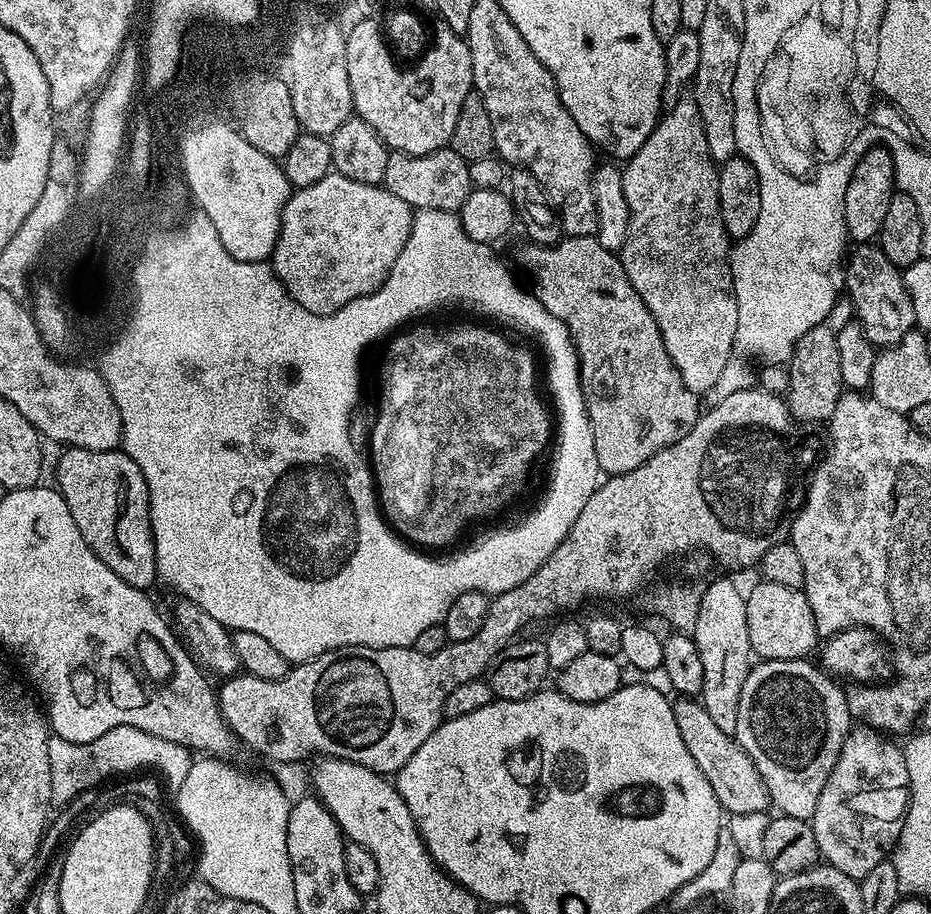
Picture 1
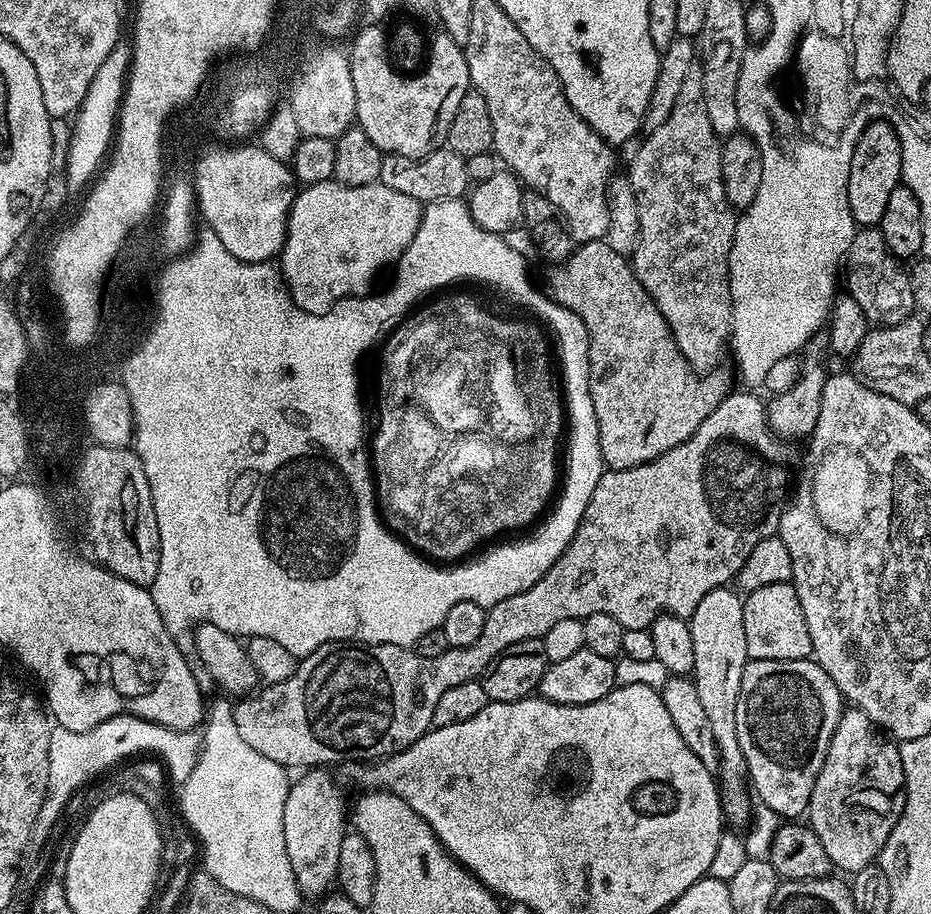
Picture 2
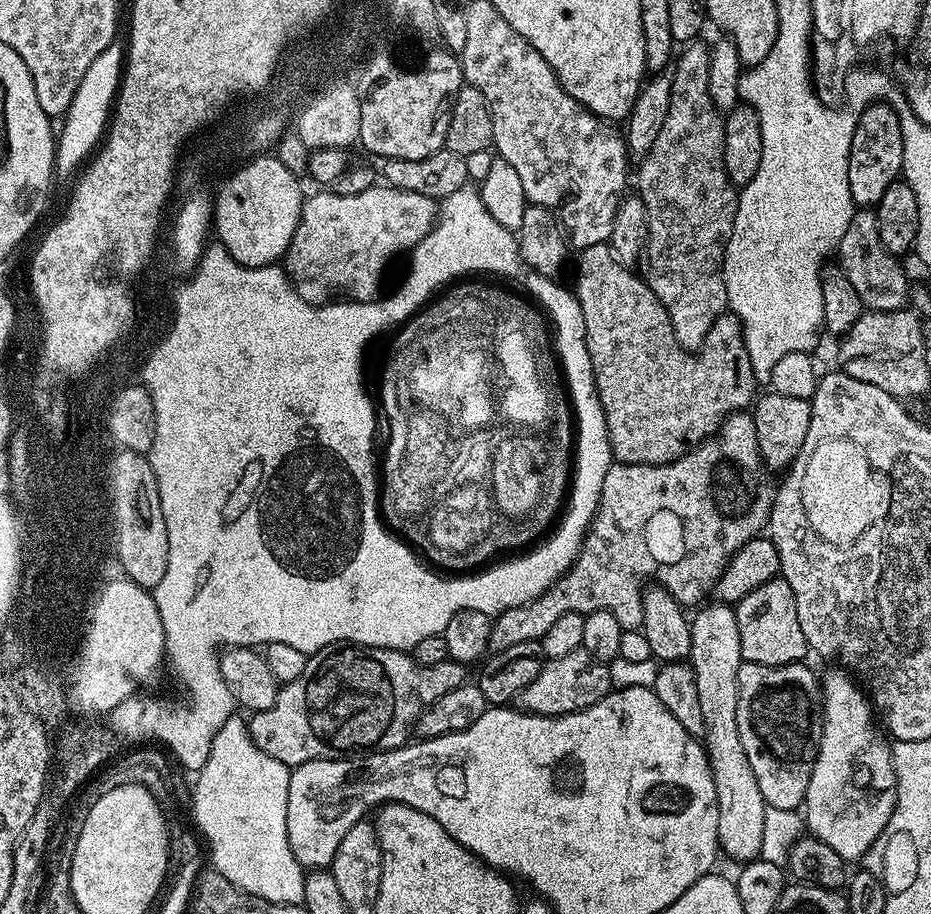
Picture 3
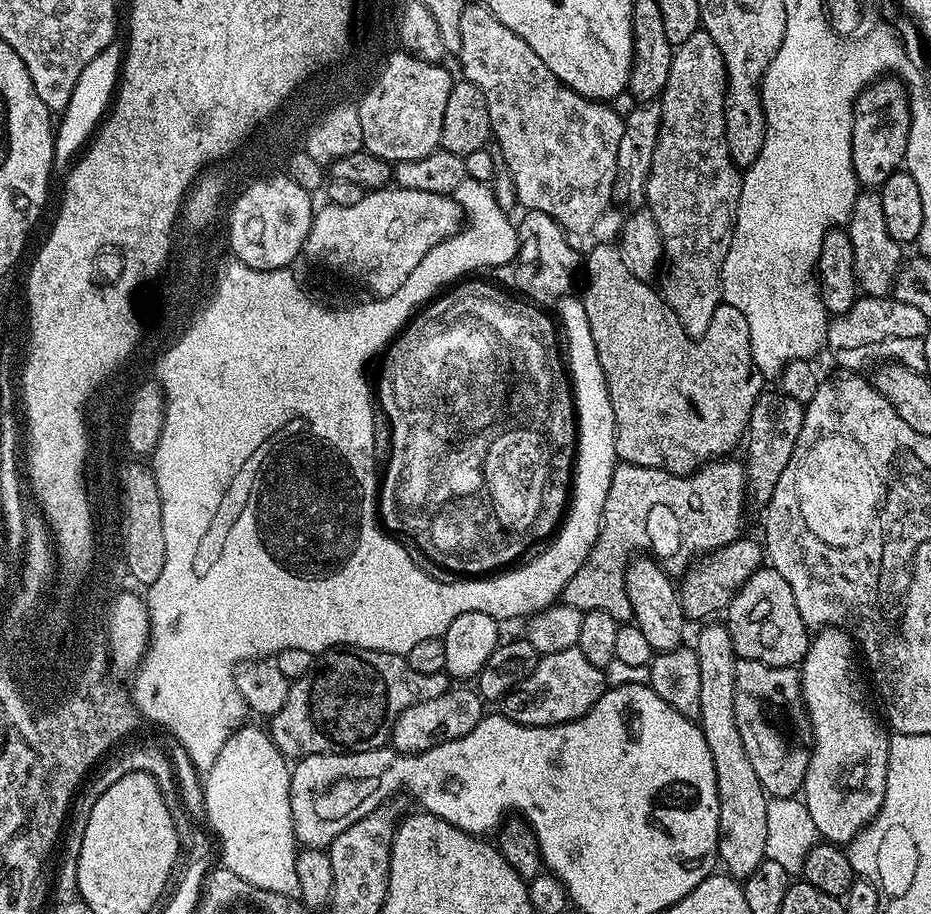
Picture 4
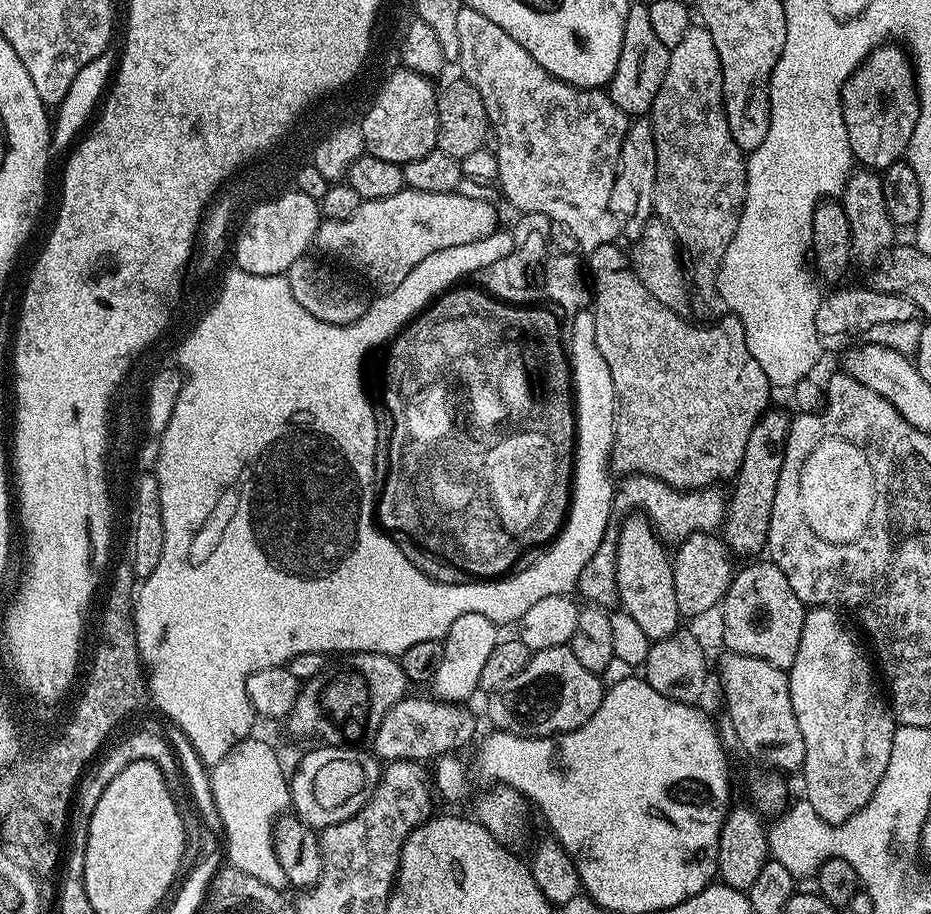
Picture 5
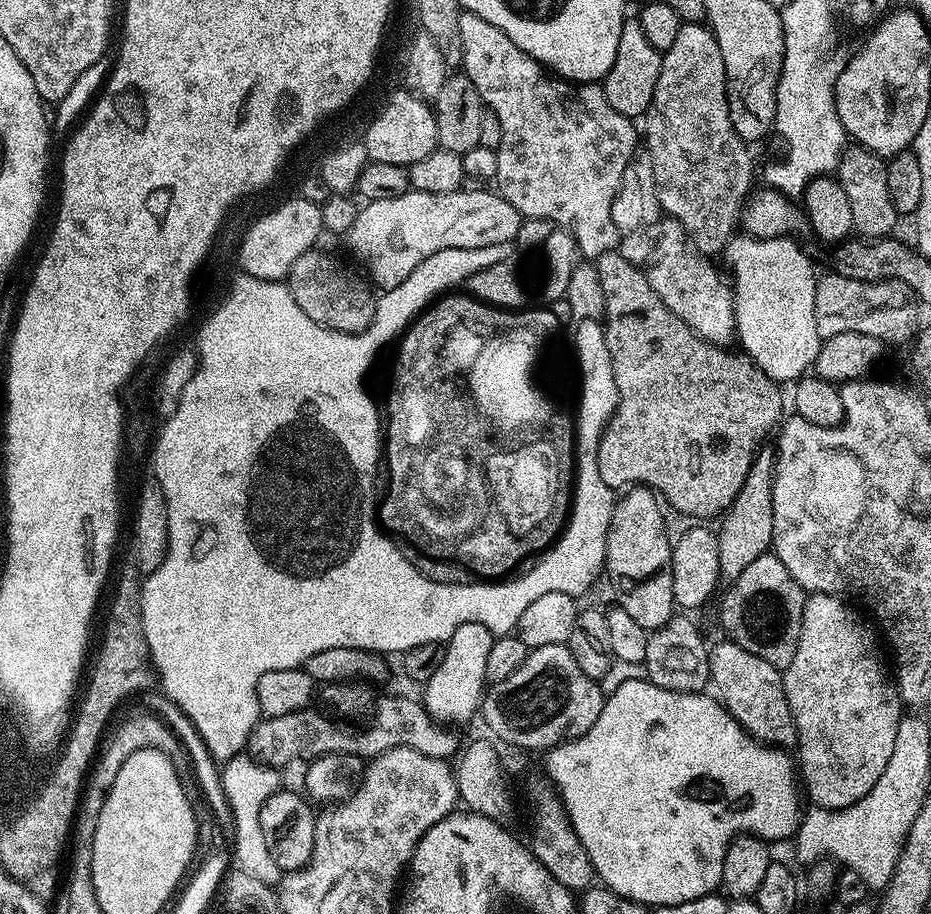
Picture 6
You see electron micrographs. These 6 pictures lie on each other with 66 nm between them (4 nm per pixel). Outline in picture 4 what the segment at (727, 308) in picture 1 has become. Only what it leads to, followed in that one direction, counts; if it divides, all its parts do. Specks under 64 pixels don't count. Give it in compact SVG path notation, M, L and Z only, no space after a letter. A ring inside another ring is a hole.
M695 32L686 38L686 42L675 45L670 78L666 78L664 91L658 97L662 122L644 191L646 207L660 231L660 246L666 261L662 295L674 314L678 314L678 322L682 322L686 334L693 338L706 334L714 318L714 310L722 302L720 271L732 241L732 228L736 224L736 211L742 194L742 172L730 158L724 137L724 90L727 83L722 50L718 50L708 32Z

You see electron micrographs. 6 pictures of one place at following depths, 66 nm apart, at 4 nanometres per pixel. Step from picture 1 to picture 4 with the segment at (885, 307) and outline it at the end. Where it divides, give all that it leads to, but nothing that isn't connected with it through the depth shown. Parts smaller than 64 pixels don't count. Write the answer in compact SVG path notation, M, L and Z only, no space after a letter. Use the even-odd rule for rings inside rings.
M864 190L859 193L846 225L850 246L854 250L854 274L859 291L865 296L888 296L892 283L900 273L902 246L890 238L886 230L886 217L882 215L882 198L879 191Z

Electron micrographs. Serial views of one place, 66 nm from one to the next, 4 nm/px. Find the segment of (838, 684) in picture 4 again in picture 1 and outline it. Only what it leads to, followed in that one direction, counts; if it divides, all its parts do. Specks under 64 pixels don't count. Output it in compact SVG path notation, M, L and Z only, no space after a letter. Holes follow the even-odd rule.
M871 726L853 727L826 786L822 786L822 794L818 794L818 806L810 821L814 838L818 838L821 857L831 867L842 870L842 874L857 882L870 874L870 870L874 870L878 862L889 859L892 849L896 847L896 840L900 837L904 816L908 812L910 774L906 770L903 747L892 740L895 739Z

